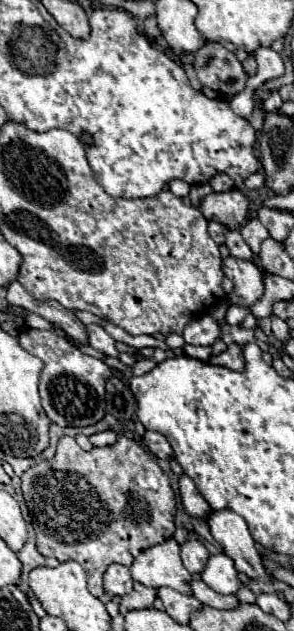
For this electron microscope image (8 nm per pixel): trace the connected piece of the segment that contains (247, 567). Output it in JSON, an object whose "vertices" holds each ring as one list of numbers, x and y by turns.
{"vertices":[[233,510,211,512,209,528,213,538,223,546,223,552,235,562,235,568,259,582,271,582,273,576,263,564,263,556,241,516]]}

